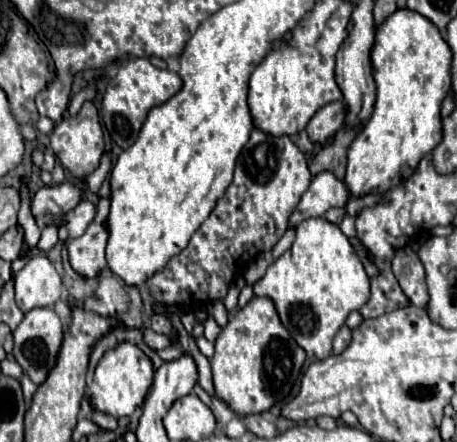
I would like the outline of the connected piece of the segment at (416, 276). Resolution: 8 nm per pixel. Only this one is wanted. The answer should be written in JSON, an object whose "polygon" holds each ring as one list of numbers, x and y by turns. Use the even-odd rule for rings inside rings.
{"polygon":[[410,245,396,250,395,257,393,257,393,273,395,273,403,293,409,297,409,301,415,307,427,309,429,291,427,291,427,283,425,283,425,269]]}

